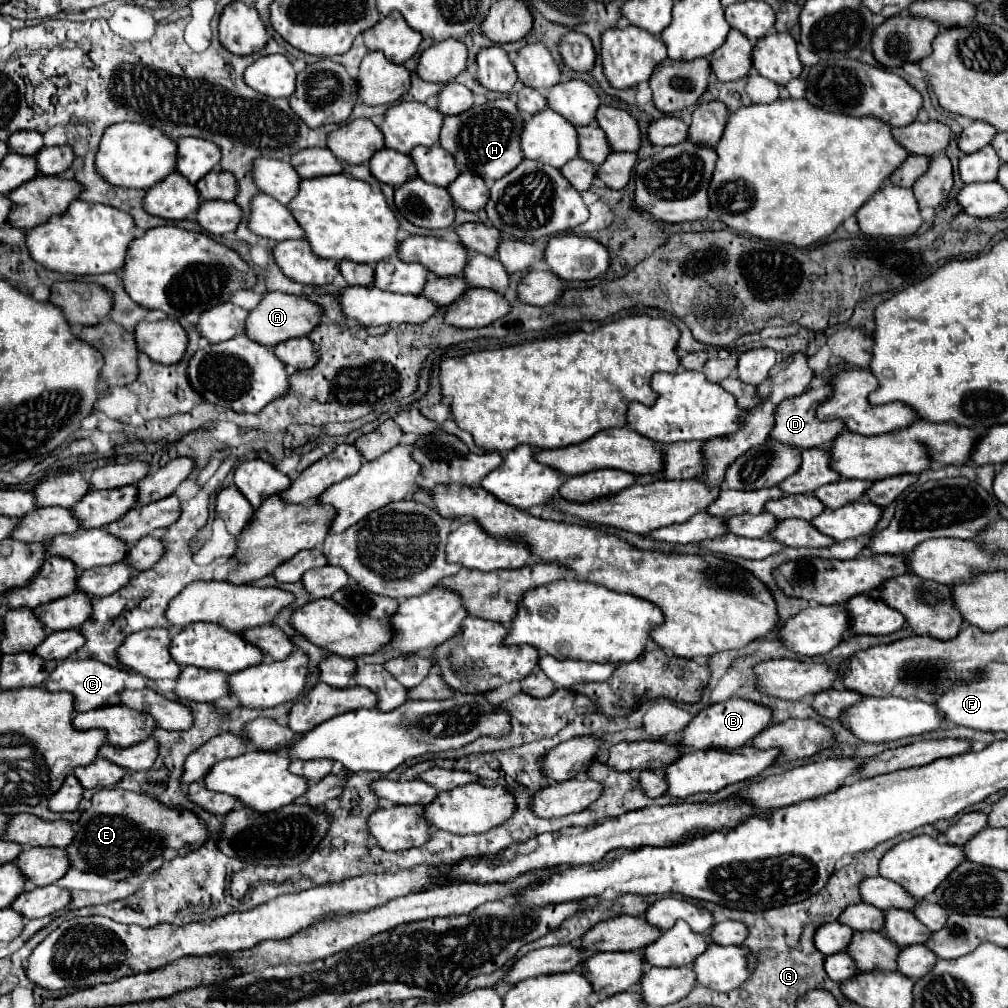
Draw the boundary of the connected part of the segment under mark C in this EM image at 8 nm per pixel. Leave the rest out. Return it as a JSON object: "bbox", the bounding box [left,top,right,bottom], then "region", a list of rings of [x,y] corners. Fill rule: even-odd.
{"bbox":[42,659,130,711],"region":[[[64,659],[58,663],[58,667],[52,671],[52,675],[48,677],[48,681],[42,685],[48,691],[68,691],[74,697],[74,711],[92,711],[110,703],[116,703],[114,697],[120,695],[120,691],[124,689],[124,681],[130,673],[126,673],[124,669],[116,669],[116,667],[108,667],[100,661],[74,661],[74,659]]]}

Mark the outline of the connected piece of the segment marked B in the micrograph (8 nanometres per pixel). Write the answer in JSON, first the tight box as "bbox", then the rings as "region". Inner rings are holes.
{"bbox":[676,699,772,751],"region":[[[726,699],[722,703],[712,703],[704,707],[694,719],[684,727],[680,739],[676,741],[678,749],[688,751],[688,749],[738,749],[746,743],[750,743],[756,733],[764,731],[770,725],[772,711],[764,705],[746,701],[746,699]]]}

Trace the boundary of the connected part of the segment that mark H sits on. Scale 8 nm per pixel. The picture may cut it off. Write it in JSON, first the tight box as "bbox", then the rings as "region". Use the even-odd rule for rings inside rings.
{"bbox":[440,97,524,181],"region":[[[502,97],[492,103],[474,105],[470,111],[460,115],[446,117],[440,133],[440,145],[456,157],[460,171],[464,169],[484,177],[486,181],[496,181],[524,161],[524,153],[520,153],[522,129],[524,117],[520,115],[516,103],[508,97]]]}

